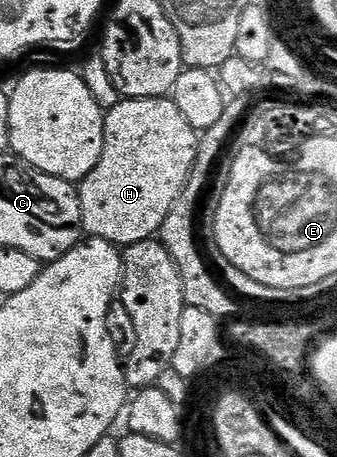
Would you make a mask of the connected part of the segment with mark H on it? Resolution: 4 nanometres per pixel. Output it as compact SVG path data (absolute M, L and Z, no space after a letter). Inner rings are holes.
M123 98L119 104L106 109L103 117L101 158L97 166L93 166L91 173L77 184L84 233L88 237L116 246L152 239L165 222L169 210L173 210L173 202L177 202L193 170L199 153L200 139L200 133L196 132L193 126L189 126L185 114L177 110L174 100L170 98Z

